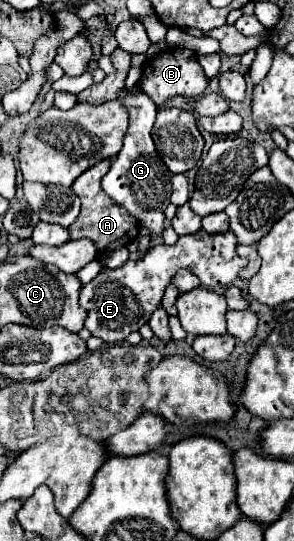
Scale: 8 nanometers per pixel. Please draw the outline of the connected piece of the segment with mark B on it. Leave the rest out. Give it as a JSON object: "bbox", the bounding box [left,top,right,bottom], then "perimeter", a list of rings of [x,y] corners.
{"bbox":[138,48,208,106],"perimeter":[[[172,48],[172,50],[166,50],[166,52],[150,58],[144,64],[138,86],[142,88],[142,92],[146,92],[156,102],[156,106],[160,106],[164,100],[168,100],[172,96],[184,96],[184,98],[202,96],[202,92],[208,86],[208,78],[196,60],[196,52],[184,50],[184,48]]]}

